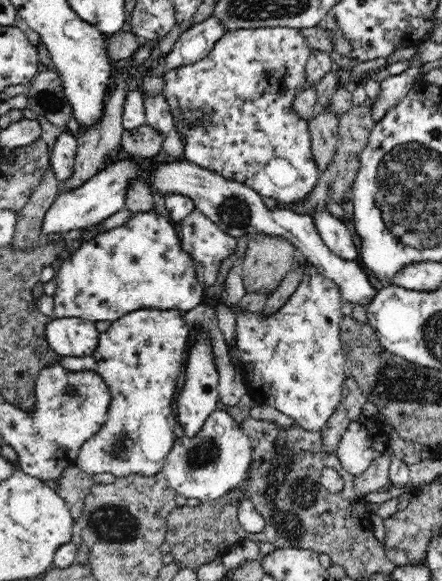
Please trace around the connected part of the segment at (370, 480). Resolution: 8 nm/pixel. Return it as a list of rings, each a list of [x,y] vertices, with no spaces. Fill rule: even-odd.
[[[384,453],[378,458],[374,458],[366,471],[355,477],[353,481],[355,491],[364,497],[369,493],[381,492],[389,488],[391,486],[389,482],[390,462],[391,458]]]

